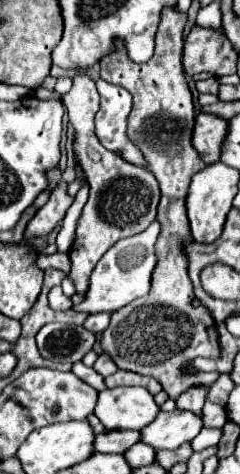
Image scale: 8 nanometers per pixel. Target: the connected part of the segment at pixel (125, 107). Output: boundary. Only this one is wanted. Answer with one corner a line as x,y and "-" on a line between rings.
102,79
96,83
96,87
100,93
100,109
96,113
96,135
100,143
108,151
118,151
128,163
148,167
142,151
132,143
126,133
128,113
132,107
130,93

